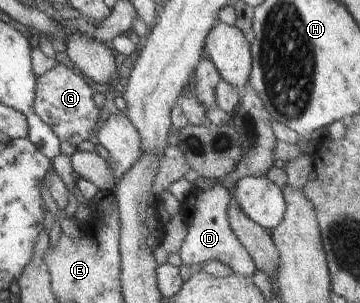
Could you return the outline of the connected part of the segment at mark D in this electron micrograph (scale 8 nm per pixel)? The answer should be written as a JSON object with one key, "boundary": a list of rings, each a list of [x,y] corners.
{"boundary":[[[217,181],[209,190],[201,191],[195,187],[195,190],[183,201],[182,208],[185,214],[183,222],[187,224],[187,236],[178,255],[182,263],[193,270],[201,271],[205,262],[216,260],[229,266],[233,273],[252,278],[257,270],[254,260],[235,236],[235,232],[231,230],[229,218],[227,218],[227,206],[231,197],[229,190]]]}

